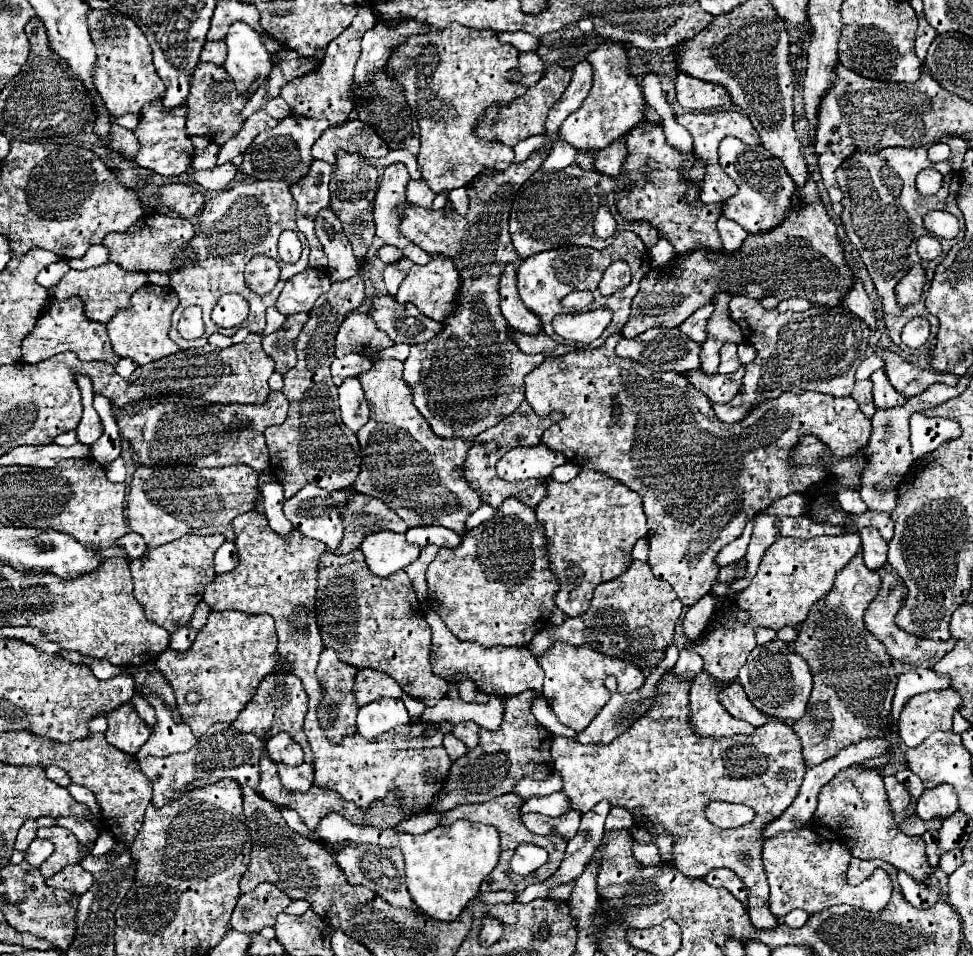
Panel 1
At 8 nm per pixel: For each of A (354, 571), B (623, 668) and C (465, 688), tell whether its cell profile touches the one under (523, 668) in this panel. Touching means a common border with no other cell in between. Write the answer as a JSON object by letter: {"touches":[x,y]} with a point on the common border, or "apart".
{"A":{"touches":[430,651]},"B":{"touches":[543,674]},"C":{"touches":[468,679]}}

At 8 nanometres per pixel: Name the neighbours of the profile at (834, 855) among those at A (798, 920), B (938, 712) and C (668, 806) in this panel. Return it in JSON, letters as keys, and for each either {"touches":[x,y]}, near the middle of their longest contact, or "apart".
{"A":{"touches":[795,909]},"B":"apart","C":{"touches":[767,883]}}

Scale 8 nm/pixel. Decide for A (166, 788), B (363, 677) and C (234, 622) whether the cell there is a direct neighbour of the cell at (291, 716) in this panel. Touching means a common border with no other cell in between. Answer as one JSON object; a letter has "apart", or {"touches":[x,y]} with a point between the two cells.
{"A":{"touches":[248,732]},"B":"apart","C":{"touches":[254,693]}}

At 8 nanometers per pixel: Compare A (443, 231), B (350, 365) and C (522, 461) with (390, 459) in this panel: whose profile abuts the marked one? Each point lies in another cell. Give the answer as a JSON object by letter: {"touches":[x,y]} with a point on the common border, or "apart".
{"A":{"touches":[423,415]},"B":{"touches":[366,370]},"C":"apart"}

